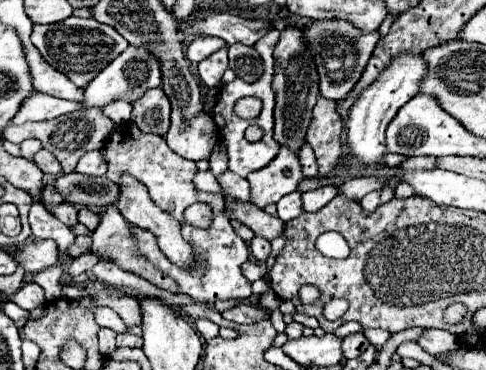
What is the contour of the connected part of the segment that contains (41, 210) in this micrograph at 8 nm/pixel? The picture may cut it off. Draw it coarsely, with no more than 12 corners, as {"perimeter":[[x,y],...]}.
{"perimeter":[[40,202],[30,208],[34,238],[52,238],[64,252],[74,242],[74,234]]}

